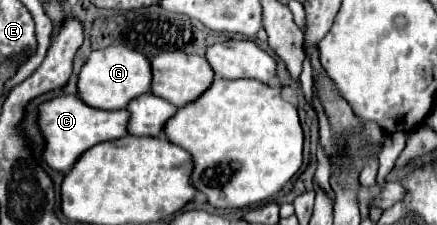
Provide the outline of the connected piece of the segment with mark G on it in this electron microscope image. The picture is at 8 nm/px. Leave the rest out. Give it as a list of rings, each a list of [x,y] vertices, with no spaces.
[[[107,46],[93,50],[89,60],[83,64],[77,78],[77,96],[93,108],[99,110],[123,110],[139,94],[149,92],[151,84],[151,64],[149,60],[127,46]]]

